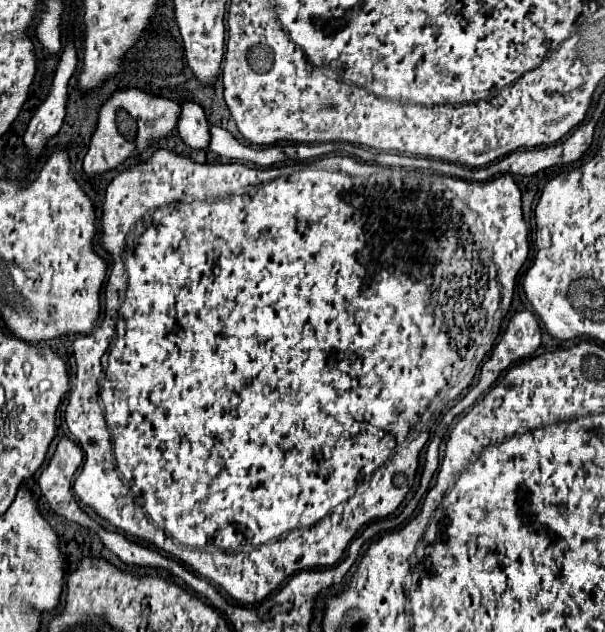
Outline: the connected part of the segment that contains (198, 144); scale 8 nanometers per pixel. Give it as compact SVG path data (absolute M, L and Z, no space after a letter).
M196 103L182 105L182 115L178 121L178 135L192 149L208 149L210 127L208 127L208 119L200 105Z

